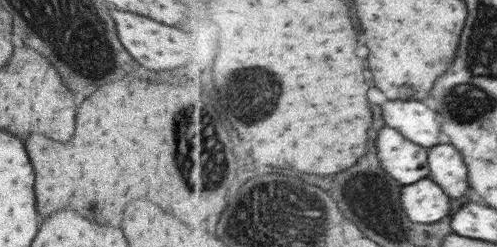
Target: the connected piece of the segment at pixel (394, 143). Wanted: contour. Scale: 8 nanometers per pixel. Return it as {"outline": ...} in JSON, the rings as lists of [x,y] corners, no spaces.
{"outline":[[[392,127],[380,131],[378,155],[382,155],[386,171],[404,185],[418,183],[432,175],[429,148],[414,143]]]}

